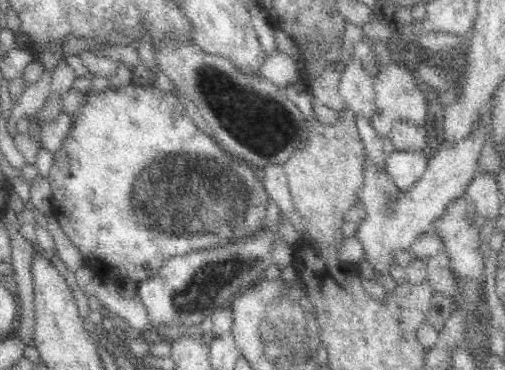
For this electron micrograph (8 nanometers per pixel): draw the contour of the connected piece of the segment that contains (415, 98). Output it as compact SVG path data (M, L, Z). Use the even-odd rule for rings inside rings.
M394 63L378 73L373 78L373 87L375 90L375 113L371 118L371 125L380 137L388 138L392 126L399 121L418 125L424 124L428 112L426 97L416 85L412 72L404 64Z

